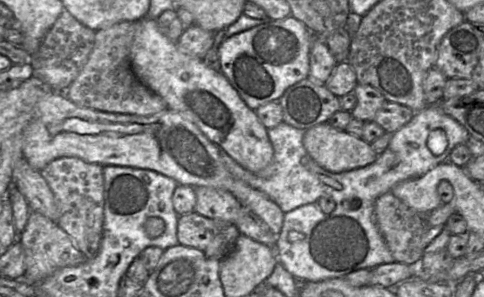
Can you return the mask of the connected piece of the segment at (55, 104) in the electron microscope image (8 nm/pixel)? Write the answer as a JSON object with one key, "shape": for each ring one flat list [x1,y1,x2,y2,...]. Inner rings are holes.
{"shape":[[61,91,48,92,36,106,36,114,23,133,23,157,29,165,41,171,49,162,61,157,77,157,85,162,102,166,115,165,148,169,174,179,179,185,211,187,230,192,243,206,253,211,278,236,282,230,285,213,265,193,234,178,226,169,220,148,201,130,180,113,166,109,151,116,108,113,75,104]]}

